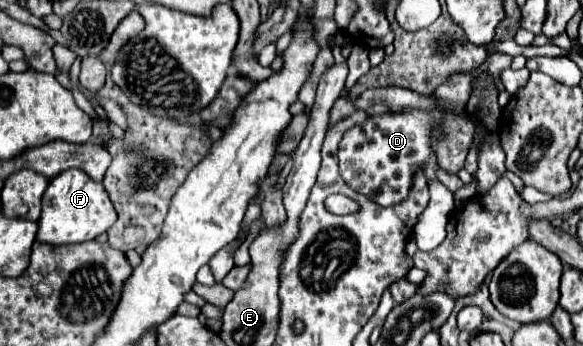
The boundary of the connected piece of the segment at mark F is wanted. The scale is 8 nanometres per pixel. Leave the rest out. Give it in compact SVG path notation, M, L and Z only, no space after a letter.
M74 168L54 176L42 196L42 216L38 220L38 242L46 244L76 244L94 240L116 222L116 210L110 204L108 192L100 182L94 182L86 172Z

